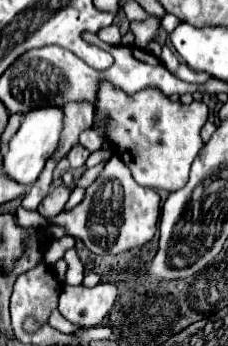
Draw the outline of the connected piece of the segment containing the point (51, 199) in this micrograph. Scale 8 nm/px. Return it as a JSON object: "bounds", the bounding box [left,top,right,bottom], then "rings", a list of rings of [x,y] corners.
{"bounds":[39,186,71,218],"rings":[[[59,186],[59,188],[51,190],[51,192],[45,196],[45,200],[39,204],[39,214],[41,214],[43,218],[49,218],[49,216],[59,214],[59,212],[63,210],[65,202],[69,200],[69,196],[71,196],[71,190],[69,190],[67,186]]]}

